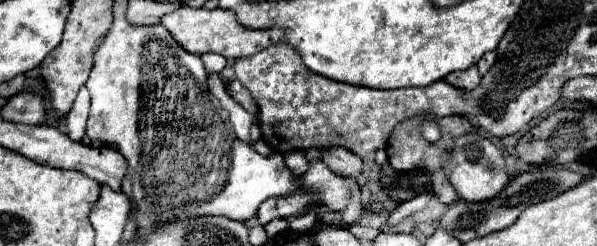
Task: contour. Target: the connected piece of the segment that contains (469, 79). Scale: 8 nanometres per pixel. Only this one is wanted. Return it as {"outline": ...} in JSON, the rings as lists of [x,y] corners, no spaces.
{"outline":[[[470,67],[466,71],[454,71],[452,75],[446,75],[444,81],[450,83],[452,87],[462,89],[462,91],[472,91],[480,83],[480,75],[478,75],[476,67]]]}

